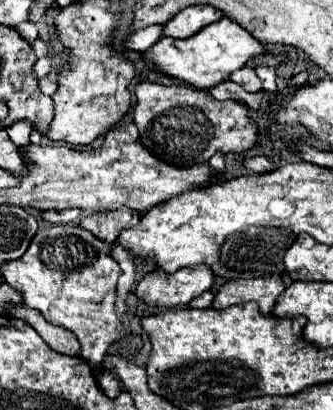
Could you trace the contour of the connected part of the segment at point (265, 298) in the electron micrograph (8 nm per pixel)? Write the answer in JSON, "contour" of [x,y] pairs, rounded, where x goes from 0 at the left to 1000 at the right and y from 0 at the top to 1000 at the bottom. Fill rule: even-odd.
{"contour":[[[814,666],[814,671],[778,676],[778,680],[700,680],[700,685],[682,685],[676,695],[664,695],[664,705],[646,720],[640,749],[682,754],[712,739],[766,734],[766,739],[778,739],[784,763],[814,768],[826,734],[850,705],[856,705],[856,695],[850,695],[838,666]]]}

